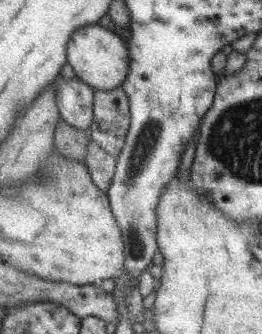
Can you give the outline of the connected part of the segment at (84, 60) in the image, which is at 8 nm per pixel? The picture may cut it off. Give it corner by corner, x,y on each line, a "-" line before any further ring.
99,24
87,25
75,30
68,41
66,58
76,77
94,90
109,91
122,86
130,72
131,58
123,39

